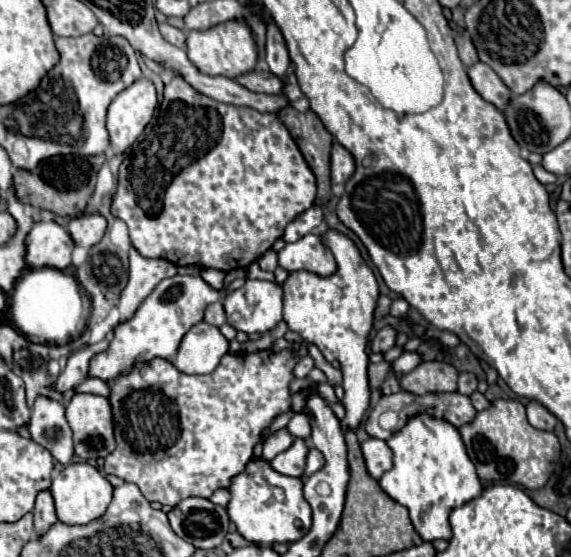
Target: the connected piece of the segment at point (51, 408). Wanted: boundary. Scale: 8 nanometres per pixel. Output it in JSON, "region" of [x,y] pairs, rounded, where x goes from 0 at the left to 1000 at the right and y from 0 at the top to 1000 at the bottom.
{"region":[[[77,709],[63,713],[49,770],[56,788],[84,806],[102,831],[119,835],[126,828],[126,781],[123,763],[112,752],[112,727],[105,720]]]}

